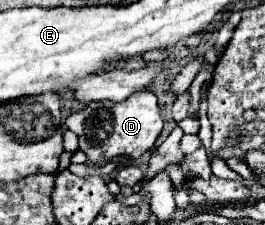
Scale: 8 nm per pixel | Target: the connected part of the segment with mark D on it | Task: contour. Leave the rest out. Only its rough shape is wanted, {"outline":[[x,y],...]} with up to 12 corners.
{"outline":[[151,91],[69,115],[91,163],[137,159],[163,129]]}

